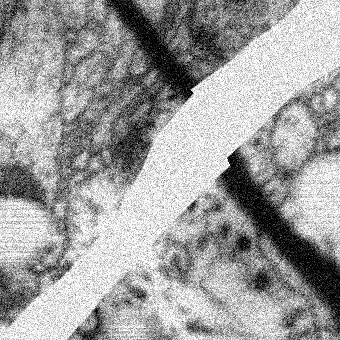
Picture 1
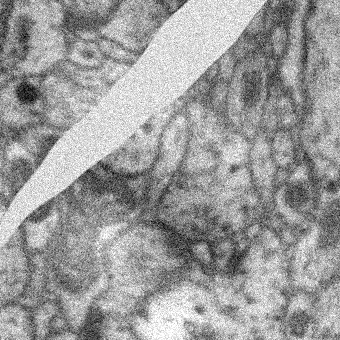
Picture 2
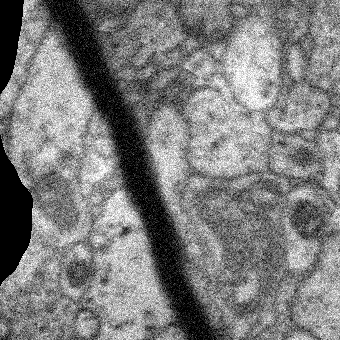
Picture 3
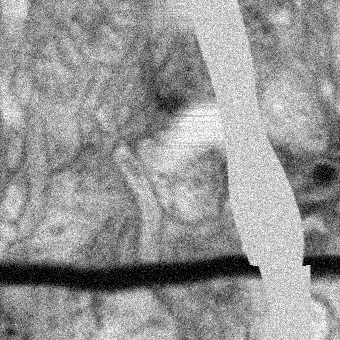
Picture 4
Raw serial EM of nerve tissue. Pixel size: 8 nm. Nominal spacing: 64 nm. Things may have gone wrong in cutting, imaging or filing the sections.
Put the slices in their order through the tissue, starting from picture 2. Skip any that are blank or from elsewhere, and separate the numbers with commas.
2, 3, 4, 1

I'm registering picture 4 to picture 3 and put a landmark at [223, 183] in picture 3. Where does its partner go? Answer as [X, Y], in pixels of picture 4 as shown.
[186, 226]

